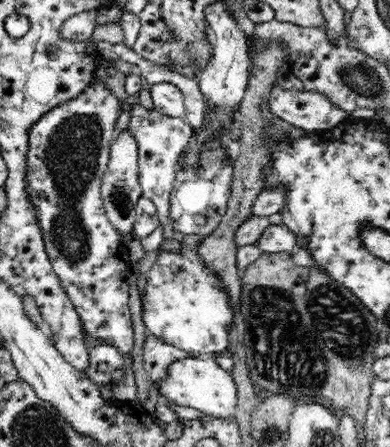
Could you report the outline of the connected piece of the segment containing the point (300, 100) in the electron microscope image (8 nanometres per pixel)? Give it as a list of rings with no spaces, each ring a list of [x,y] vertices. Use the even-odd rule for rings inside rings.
[[[273,85],[268,97],[270,112],[305,131],[322,131],[348,119],[349,112],[316,91],[282,89]]]

